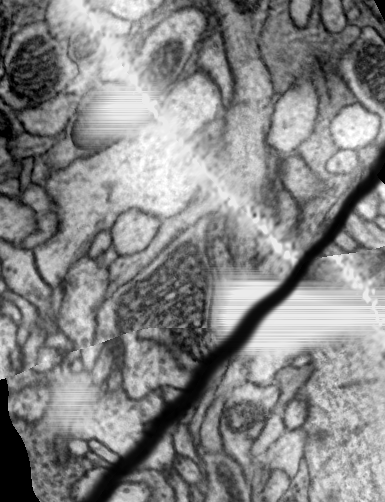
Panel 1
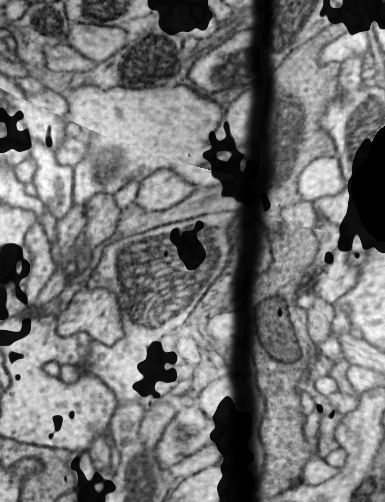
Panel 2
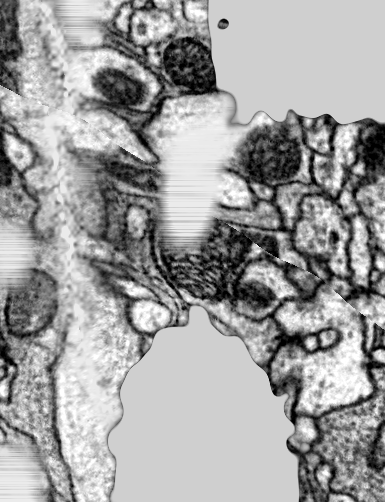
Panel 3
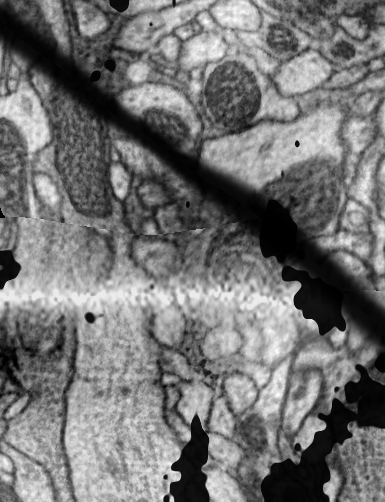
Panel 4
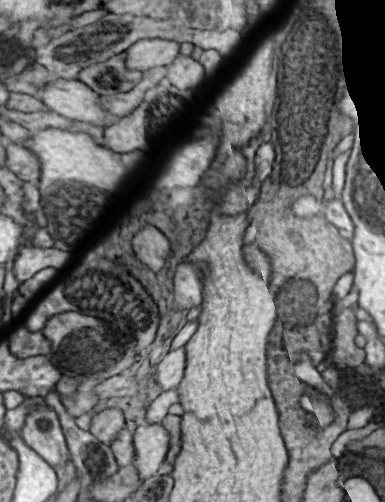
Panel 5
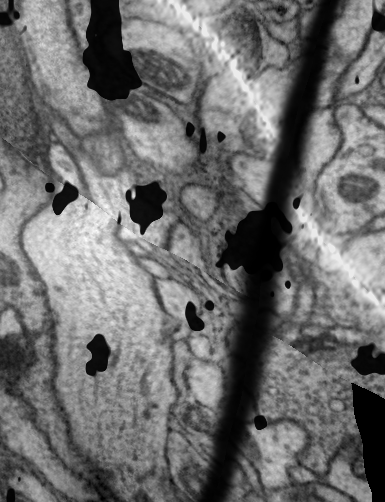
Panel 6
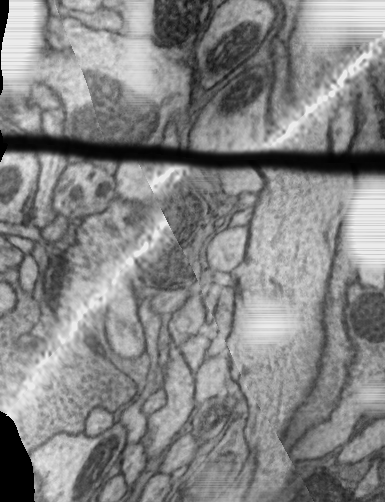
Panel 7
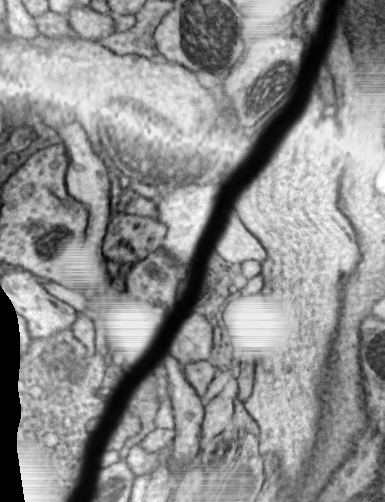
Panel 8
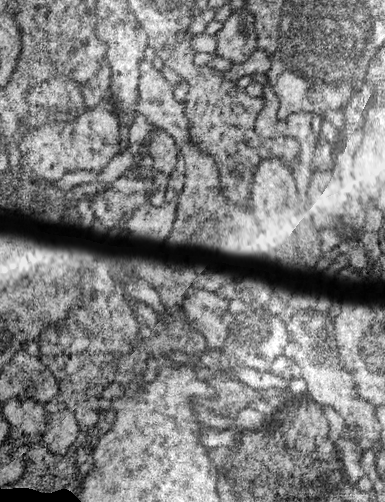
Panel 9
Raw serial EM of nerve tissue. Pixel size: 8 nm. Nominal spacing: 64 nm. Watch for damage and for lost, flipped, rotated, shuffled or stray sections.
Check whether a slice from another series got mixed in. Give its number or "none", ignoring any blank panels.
9

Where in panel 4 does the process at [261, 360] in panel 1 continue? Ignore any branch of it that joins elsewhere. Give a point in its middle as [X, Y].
[195, 399]

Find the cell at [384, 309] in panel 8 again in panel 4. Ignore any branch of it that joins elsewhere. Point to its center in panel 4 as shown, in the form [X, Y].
[14, 409]

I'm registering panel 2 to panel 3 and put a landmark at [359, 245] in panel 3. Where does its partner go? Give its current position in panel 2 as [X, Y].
[35, 262]

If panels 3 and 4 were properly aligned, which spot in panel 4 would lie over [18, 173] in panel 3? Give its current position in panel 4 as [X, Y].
[115, 203]

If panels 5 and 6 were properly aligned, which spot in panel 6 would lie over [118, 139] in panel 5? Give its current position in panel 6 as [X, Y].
[282, 60]

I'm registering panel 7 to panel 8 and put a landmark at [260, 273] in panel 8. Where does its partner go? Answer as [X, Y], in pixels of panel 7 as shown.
[252, 206]

